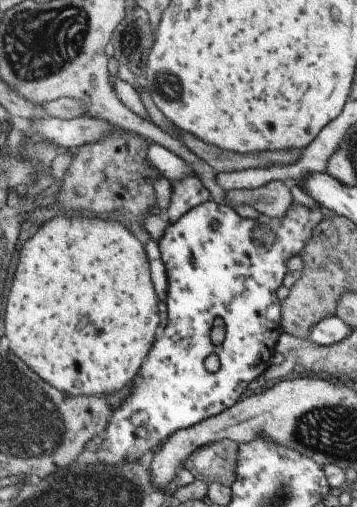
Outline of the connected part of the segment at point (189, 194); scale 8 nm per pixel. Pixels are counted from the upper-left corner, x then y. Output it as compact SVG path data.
M196 173L180 181L176 180L171 185L171 201L166 212L168 223L176 222L196 205L212 200L210 192Z

